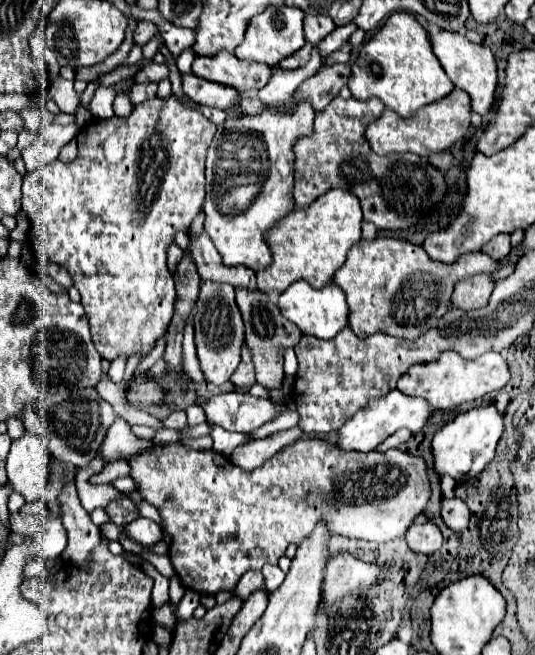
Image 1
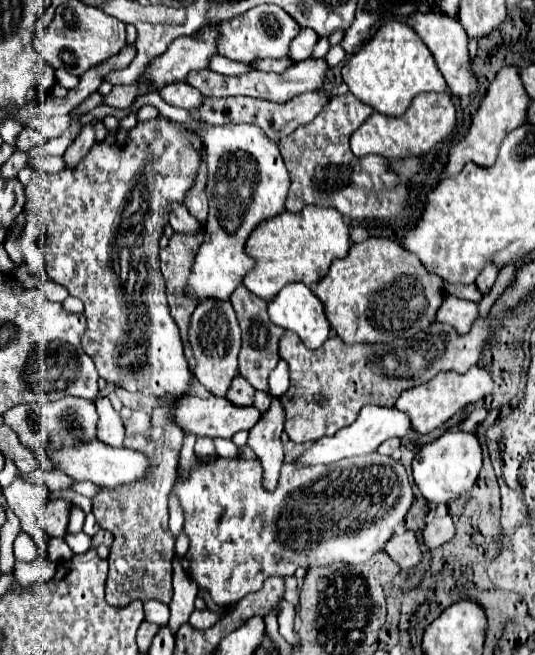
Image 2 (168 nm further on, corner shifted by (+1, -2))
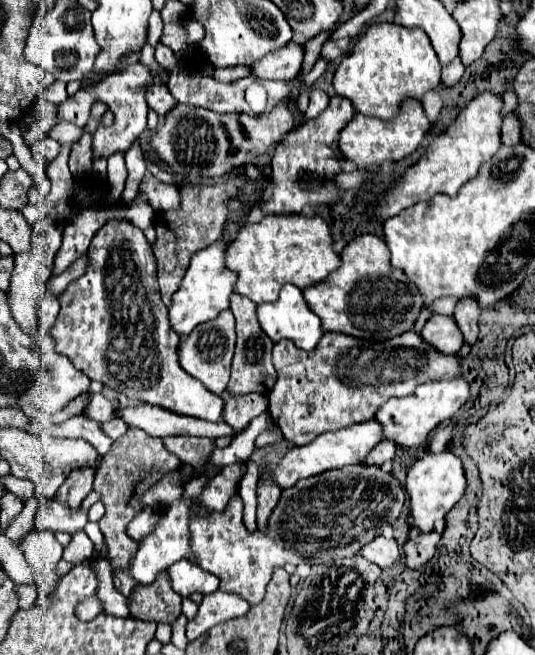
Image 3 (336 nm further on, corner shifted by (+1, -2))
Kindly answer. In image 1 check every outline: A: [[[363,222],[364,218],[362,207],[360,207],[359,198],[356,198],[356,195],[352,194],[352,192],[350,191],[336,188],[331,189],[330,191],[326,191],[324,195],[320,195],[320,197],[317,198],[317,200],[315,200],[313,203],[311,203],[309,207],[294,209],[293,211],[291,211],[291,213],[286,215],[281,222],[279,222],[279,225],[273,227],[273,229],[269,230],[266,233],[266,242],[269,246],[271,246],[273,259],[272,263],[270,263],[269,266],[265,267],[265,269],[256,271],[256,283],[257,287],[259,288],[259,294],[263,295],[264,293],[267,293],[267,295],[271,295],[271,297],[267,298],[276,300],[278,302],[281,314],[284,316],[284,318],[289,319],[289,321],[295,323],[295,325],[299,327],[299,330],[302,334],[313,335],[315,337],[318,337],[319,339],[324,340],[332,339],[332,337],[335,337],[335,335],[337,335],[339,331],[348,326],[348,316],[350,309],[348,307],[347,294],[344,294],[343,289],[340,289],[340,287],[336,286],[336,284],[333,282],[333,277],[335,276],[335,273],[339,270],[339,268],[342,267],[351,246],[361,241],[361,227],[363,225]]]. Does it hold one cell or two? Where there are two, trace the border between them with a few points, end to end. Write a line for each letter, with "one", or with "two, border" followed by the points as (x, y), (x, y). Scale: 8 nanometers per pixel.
A: two, border (332, 282), (317, 288), (302, 279), (295, 280), (276, 300)

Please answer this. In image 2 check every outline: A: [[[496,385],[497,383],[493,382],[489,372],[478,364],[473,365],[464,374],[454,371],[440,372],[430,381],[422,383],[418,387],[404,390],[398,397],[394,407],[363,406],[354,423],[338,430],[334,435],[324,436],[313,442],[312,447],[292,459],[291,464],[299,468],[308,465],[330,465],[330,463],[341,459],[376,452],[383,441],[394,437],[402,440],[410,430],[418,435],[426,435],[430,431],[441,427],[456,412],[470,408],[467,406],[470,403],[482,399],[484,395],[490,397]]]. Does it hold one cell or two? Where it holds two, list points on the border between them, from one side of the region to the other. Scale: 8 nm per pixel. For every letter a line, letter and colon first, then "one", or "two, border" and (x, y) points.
A: two, border (394, 407), (403, 411), (409, 418), (411, 429)

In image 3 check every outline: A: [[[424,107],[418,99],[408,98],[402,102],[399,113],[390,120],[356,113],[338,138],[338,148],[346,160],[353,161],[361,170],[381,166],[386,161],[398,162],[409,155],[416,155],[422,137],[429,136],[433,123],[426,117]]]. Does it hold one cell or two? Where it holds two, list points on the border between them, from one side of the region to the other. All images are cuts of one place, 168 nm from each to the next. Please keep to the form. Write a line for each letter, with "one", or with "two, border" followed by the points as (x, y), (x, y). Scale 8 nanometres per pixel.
A: one

